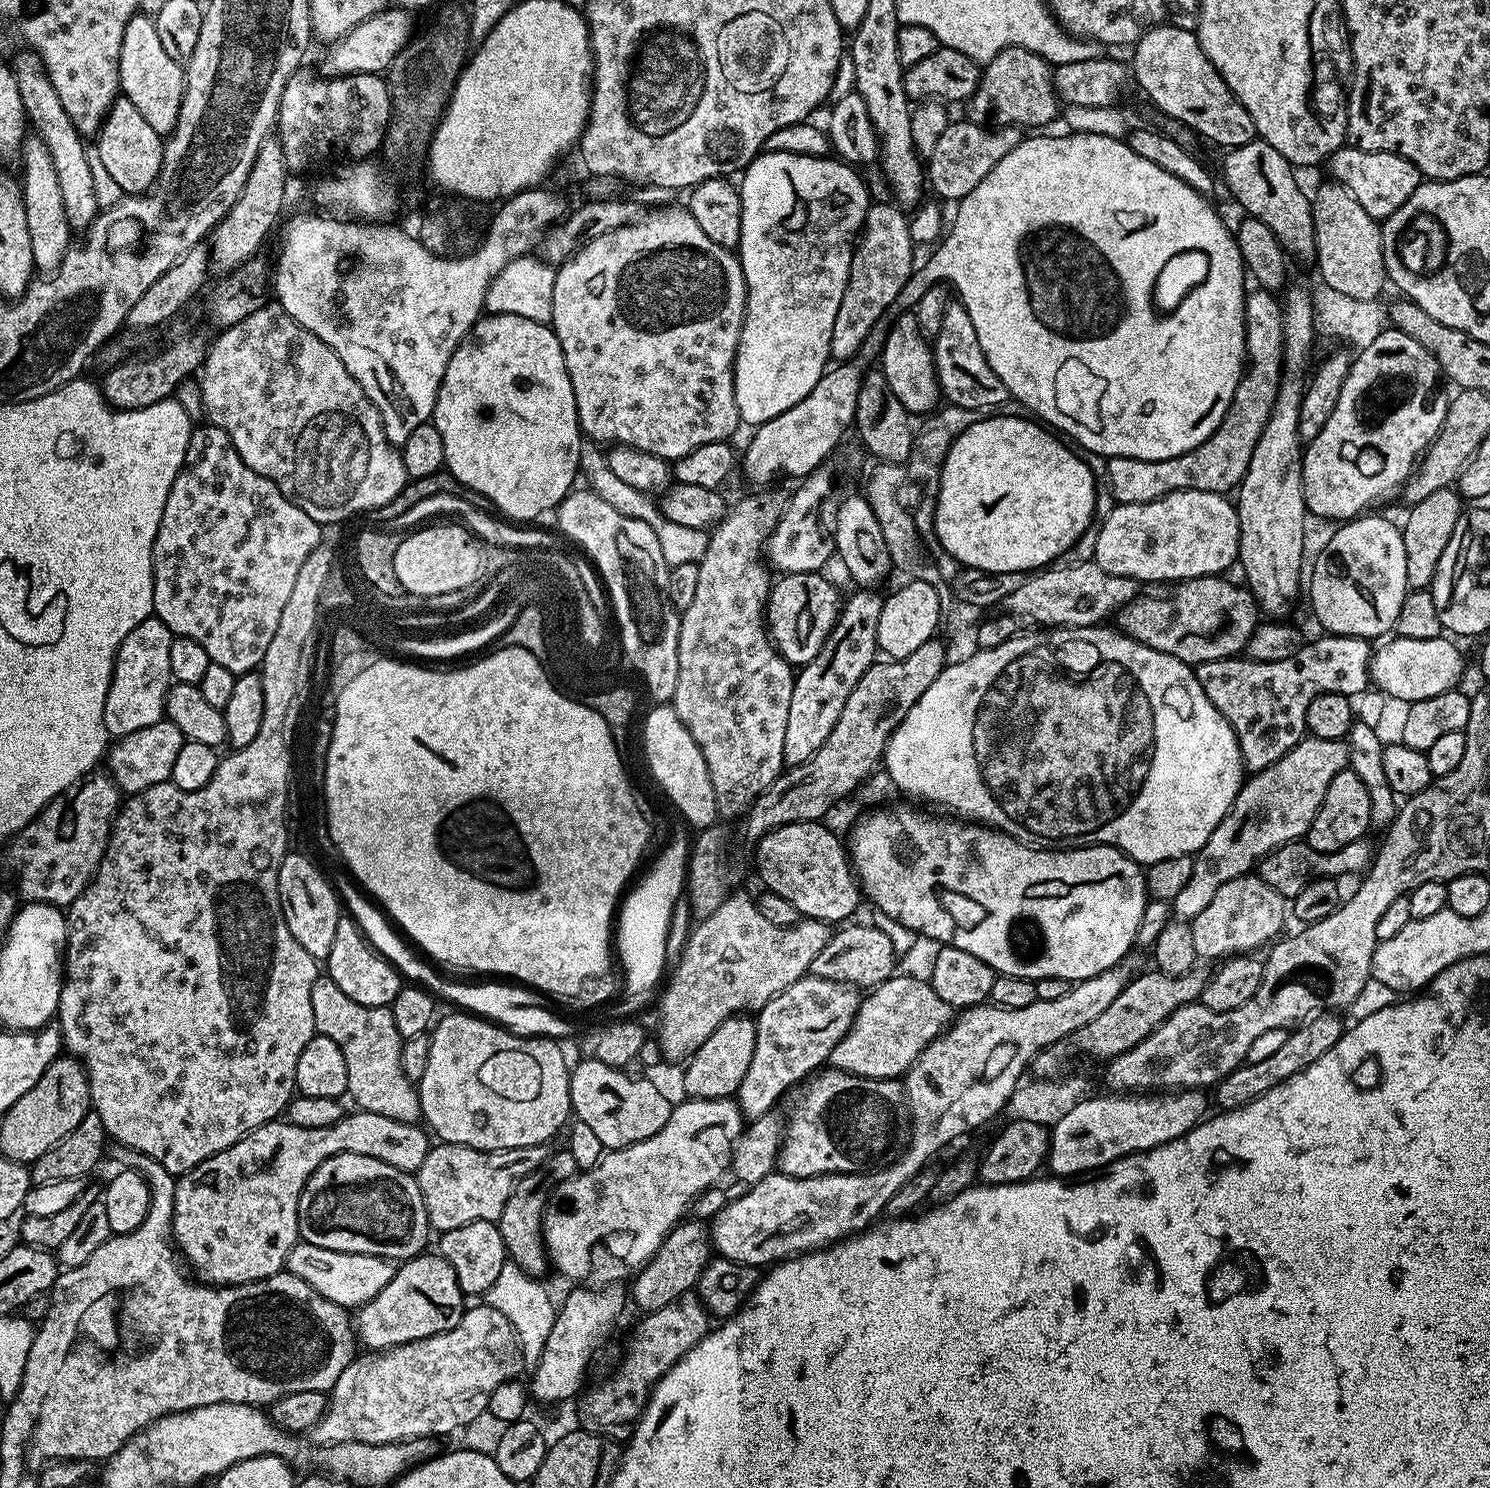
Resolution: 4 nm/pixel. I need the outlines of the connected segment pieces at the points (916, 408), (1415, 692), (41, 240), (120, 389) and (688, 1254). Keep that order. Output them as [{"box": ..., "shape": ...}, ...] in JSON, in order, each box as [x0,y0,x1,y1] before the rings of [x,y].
[{"box":[878,311,942,414],"shape":[[[906,311],[894,322],[889,337],[886,338],[885,348],[878,357],[879,371],[886,374],[890,390],[894,390],[898,402],[906,406],[909,414],[931,413],[941,403],[942,393],[936,377],[936,363],[932,357],[932,350],[933,345],[929,337],[922,334],[915,315],[911,311]]]},{"box":[1370,634,1464,702],"shape":[[[1441,634],[1438,638],[1388,638],[1383,641],[1381,648],[1377,647],[1370,661],[1370,680],[1379,691],[1393,701],[1404,700],[1411,702],[1422,698],[1434,698],[1434,694],[1446,694],[1457,687],[1456,684],[1464,676],[1464,656],[1455,639]]]},{"box":[18,134,74,274],"shape":[[[35,134],[25,135],[24,143],[20,145],[19,164],[18,180],[24,189],[26,226],[30,230],[30,250],[34,250],[37,269],[41,273],[51,274],[68,253],[73,243],[74,229],[66,218],[66,206],[62,203],[62,189],[58,187],[58,174],[54,171],[50,150],[46,150],[46,142],[42,142]]]},{"box":[102,332,206,410],"shape":[[[180,332],[165,348],[160,348],[149,356],[132,354],[128,359],[111,365],[104,380],[102,379],[102,391],[109,404],[117,410],[154,406],[154,402],[169,399],[180,383],[203,365],[205,355],[206,340],[204,344],[202,337],[195,336],[192,332]]]},{"box":[630,1218,709,1314],"shape":[[[695,1218],[685,1219],[673,1228],[671,1234],[664,1239],[660,1249],[650,1257],[648,1263],[635,1273],[631,1281],[632,1288],[630,1284],[631,1303],[633,1300],[641,1308],[639,1311],[644,1314],[662,1310],[662,1306],[670,1306],[677,1298],[697,1287],[700,1275],[709,1259],[709,1225]]]}]

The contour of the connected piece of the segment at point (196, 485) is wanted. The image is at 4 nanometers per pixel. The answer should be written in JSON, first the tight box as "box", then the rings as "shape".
{"box":[152,423,322,674],"shape":[[[201,423],[192,429],[184,465],[174,478],[174,486],[170,486],[166,506],[162,510],[162,522],[158,526],[158,534],[154,538],[152,547],[153,613],[172,631],[173,636],[194,638],[194,642],[198,642],[198,646],[202,646],[202,650],[206,650],[206,654],[212,659],[213,664],[226,666],[226,670],[237,674],[255,672],[259,669],[262,658],[266,654],[270,642],[274,639],[274,630],[278,630],[278,621],[282,618],[282,610],[286,606],[286,601],[290,599],[290,593],[294,581],[298,579],[298,570],[302,567],[302,562],[306,562],[306,558],[310,556],[310,550],[314,550],[322,543],[320,532],[322,532],[322,526],[314,518],[310,518],[310,514],[306,514],[306,510],[298,507],[293,500],[287,500],[282,494],[282,490],[278,490],[278,486],[274,486],[274,482],[270,482],[270,478],[262,478],[262,474],[250,470],[250,466],[246,466],[246,462],[242,462],[238,450],[234,450],[226,430],[222,430],[216,424]]]}

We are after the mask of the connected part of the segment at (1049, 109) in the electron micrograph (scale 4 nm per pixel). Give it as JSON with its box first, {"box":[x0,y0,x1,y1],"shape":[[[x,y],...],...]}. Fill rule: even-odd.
{"box":[967,48,1062,130],"shape":[[[1003,48],[993,60],[983,65],[980,74],[980,85],[976,87],[976,93],[967,101],[967,119],[973,124],[987,125],[991,122],[996,126],[1019,126],[1021,129],[1040,130],[1043,124],[1048,124],[1052,119],[1059,117],[1062,112],[1062,104],[1056,95],[1056,81],[1054,79],[1053,65],[1044,57],[1034,54],[1025,48]]]}

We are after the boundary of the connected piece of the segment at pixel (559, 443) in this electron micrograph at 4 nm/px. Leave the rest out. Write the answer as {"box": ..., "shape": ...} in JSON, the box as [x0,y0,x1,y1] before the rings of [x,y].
{"box":[431,314,582,522],"shape":[[[484,314],[477,320],[475,326],[468,331],[467,336],[454,350],[450,362],[446,366],[446,374],[440,383],[436,405],[432,411],[431,423],[436,425],[438,434],[442,434],[446,446],[446,468],[460,480],[465,489],[473,488],[481,492],[488,500],[493,500],[507,519],[512,522],[526,522],[543,512],[551,513],[565,496],[573,491],[576,480],[576,472],[581,471],[580,466],[580,442],[582,433],[580,430],[580,419],[576,409],[574,398],[574,386],[570,382],[570,374],[566,370],[566,362],[562,354],[562,346],[558,342],[556,333],[547,324],[539,324],[530,318],[518,318],[518,314]]]}

